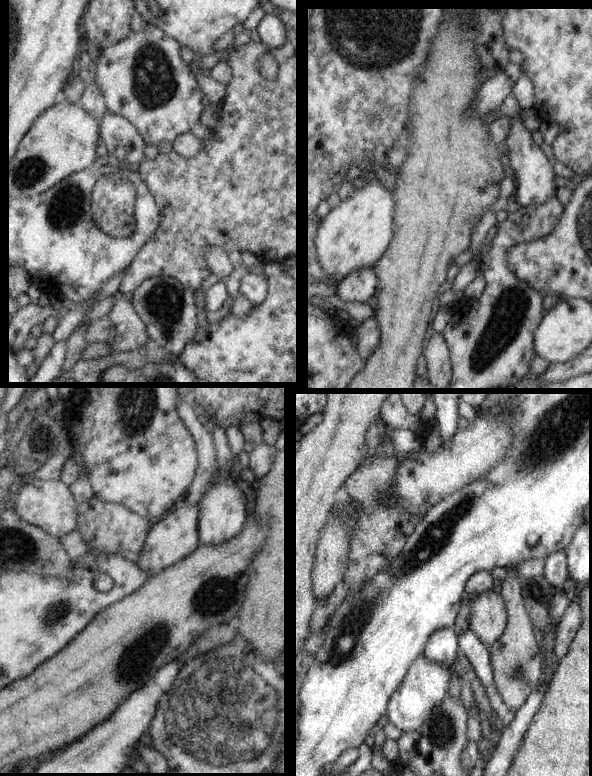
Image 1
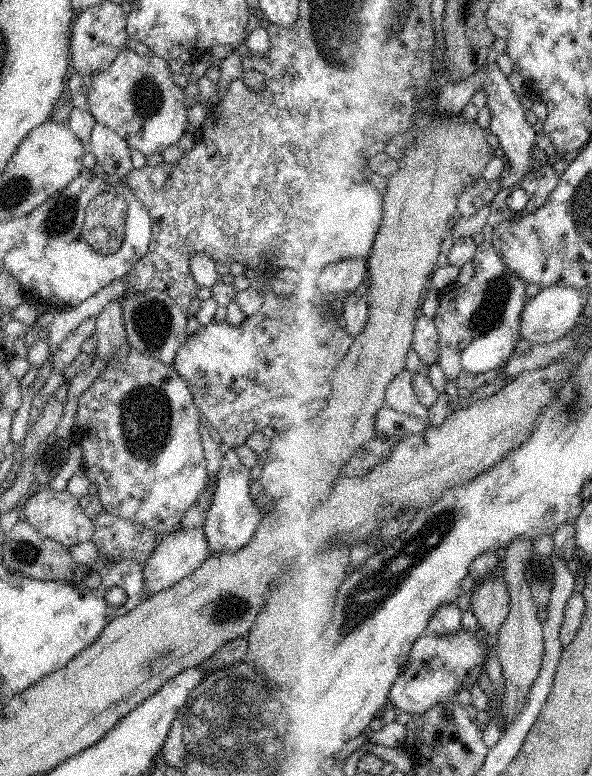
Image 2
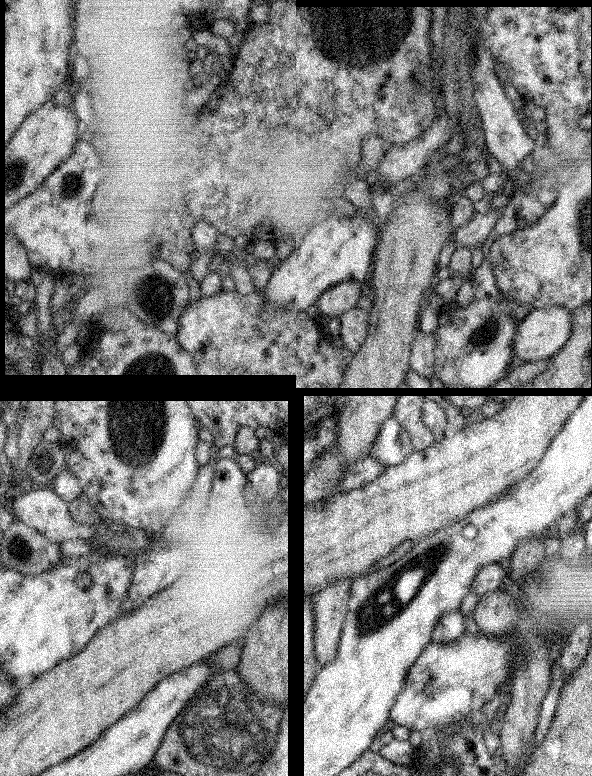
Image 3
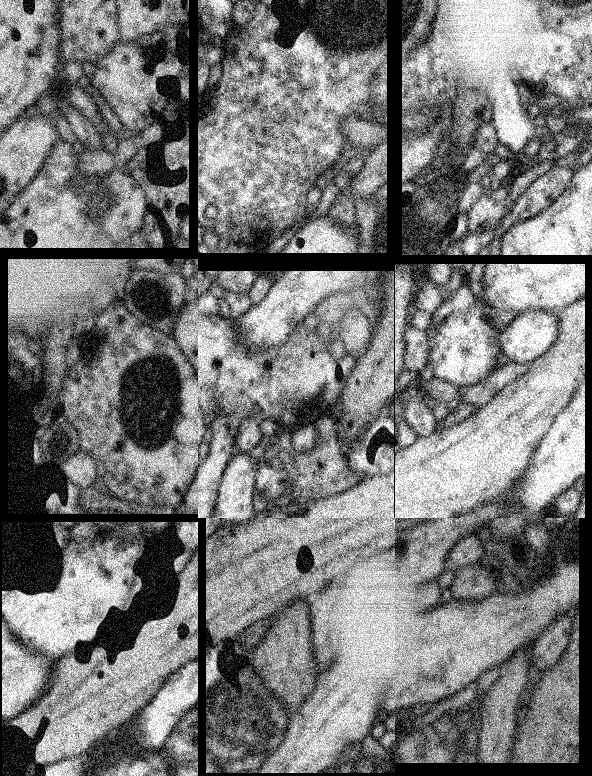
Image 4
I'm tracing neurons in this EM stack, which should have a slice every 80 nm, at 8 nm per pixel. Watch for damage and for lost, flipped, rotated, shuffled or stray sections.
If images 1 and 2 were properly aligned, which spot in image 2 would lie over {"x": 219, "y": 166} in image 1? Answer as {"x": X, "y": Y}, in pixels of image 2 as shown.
{"x": 209, "y": 182}

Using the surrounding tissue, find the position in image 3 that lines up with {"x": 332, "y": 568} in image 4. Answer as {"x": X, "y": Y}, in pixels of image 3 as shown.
{"x": 331, "y": 579}

